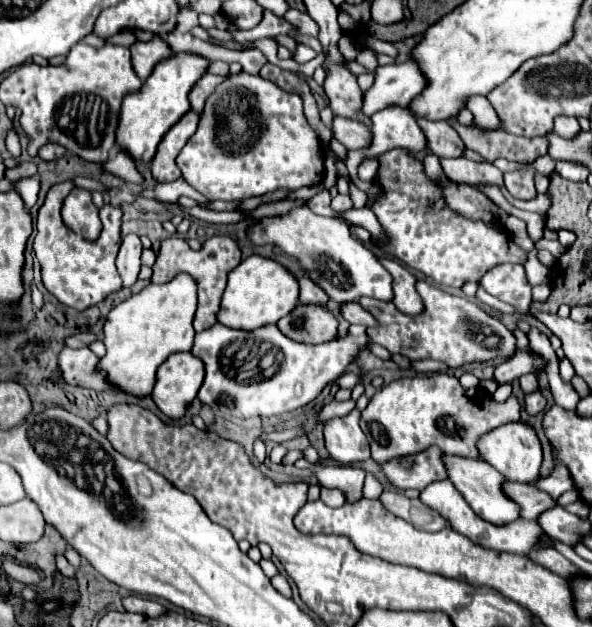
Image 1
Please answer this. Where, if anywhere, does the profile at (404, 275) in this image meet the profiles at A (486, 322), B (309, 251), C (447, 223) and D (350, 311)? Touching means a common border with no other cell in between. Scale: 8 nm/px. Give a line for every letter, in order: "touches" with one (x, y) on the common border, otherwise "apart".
A: touches (421, 299)
B: touches (391, 277)
C: touches (404, 264)
D: apart

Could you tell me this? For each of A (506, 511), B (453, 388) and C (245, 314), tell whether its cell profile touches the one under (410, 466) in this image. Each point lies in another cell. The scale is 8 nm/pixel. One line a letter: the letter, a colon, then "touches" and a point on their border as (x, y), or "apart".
A: touches (445, 465)
B: touches (415, 453)
C: apart

